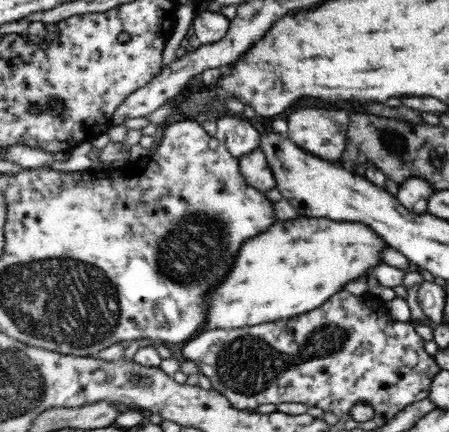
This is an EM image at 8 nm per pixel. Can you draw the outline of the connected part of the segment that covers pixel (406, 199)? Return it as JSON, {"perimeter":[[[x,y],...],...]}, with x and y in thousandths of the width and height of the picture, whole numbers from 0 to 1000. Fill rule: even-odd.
{"perimeter":[[[920,410],[889,426],[884,465],[918,495],[940,498],[953,491],[953,470],[964,451],[953,417]]]}

